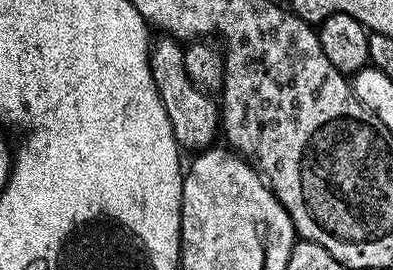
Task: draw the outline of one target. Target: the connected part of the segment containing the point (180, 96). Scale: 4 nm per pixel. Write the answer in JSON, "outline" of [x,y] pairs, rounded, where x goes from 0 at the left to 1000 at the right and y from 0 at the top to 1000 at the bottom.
{"outline":[[[410,133],[392,152],[379,178],[379,233],[394,296],[394,326],[425,400],[425,430],[435,444],[435,474],[445,489],[445,519],[463,559],[509,563],[534,552],[542,526],[557,511],[557,470],[562,467],[562,426],[550,374],[542,378],[529,344],[509,333],[476,281],[476,252],[466,237],[471,204],[463,159],[448,141]]]}

